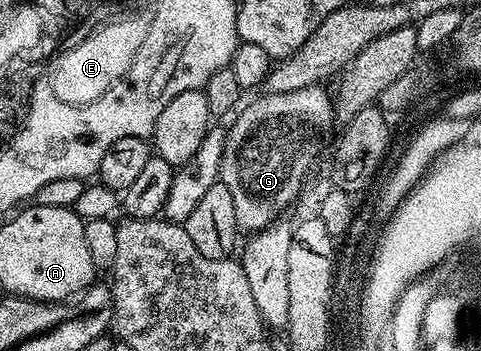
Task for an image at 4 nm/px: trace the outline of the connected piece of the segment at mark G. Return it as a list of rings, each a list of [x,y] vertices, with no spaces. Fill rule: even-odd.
[[[317,85],[290,93],[261,94],[260,99],[235,116],[236,124],[227,128],[219,182],[230,189],[236,226],[241,232],[263,231],[279,211],[286,210],[299,197],[316,139],[323,137],[328,117],[330,121],[330,95],[324,89]]]

